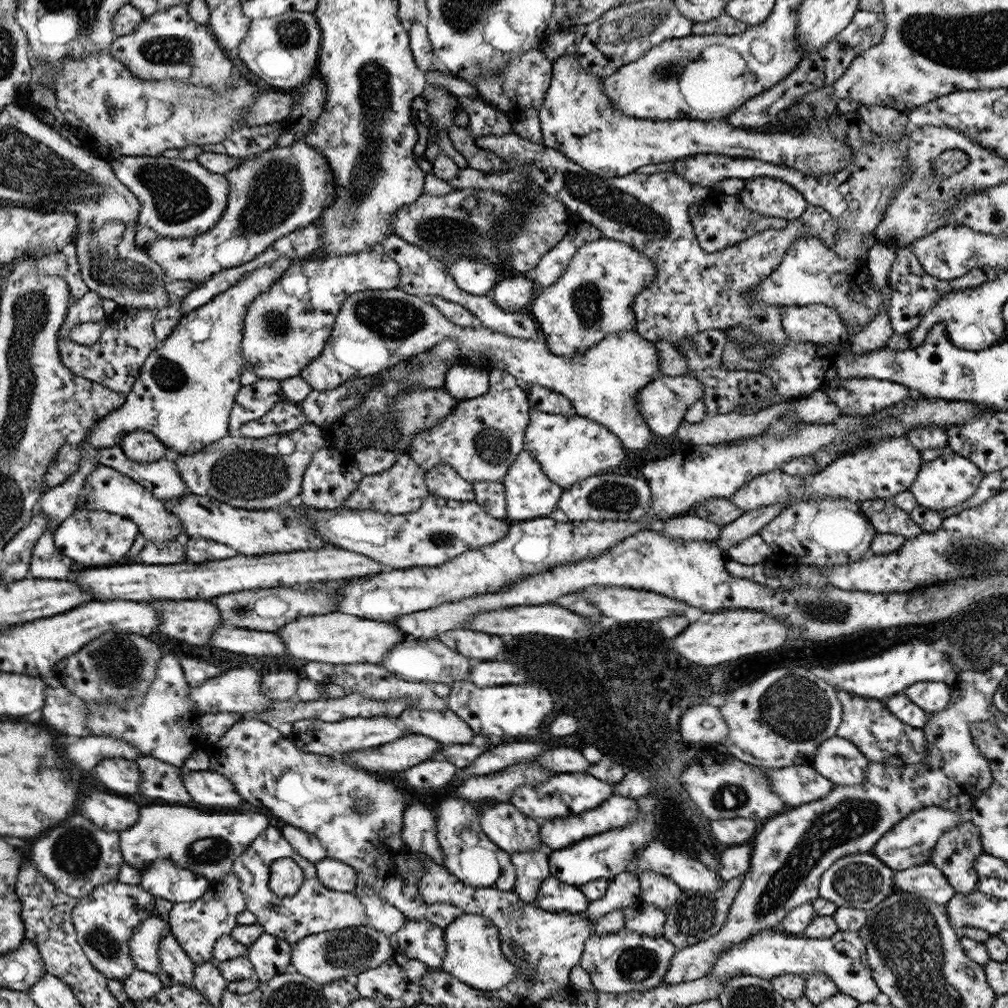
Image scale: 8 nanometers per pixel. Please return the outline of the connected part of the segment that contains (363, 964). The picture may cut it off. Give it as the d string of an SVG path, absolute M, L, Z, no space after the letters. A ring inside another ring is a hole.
M369 923L357 927L311 934L298 940L293 946L295 948L292 951L294 971L318 984L330 984L334 980L342 980L346 976L366 972L390 960L394 954L389 942L389 935L376 930Z

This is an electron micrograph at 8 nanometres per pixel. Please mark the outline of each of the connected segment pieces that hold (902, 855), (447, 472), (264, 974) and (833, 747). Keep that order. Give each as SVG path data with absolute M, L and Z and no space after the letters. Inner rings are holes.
M932 805L912 811L906 818L900 820L892 830L886 832L872 850L879 860L882 860L888 867L895 871L901 871L912 867L920 867L930 862L931 853L936 847L937 840L944 834L956 828L960 822L968 822L969 814L950 811L939 805Z
M436 466L425 471L425 481L432 495L460 500L462 502L474 501L474 487L472 483L464 480L450 466Z
M264 932L248 947L246 955L255 967L258 981L264 984L285 973L290 964L290 943Z
M834 736L820 744L811 766L834 786L855 786L864 782L868 765L868 758L850 740Z

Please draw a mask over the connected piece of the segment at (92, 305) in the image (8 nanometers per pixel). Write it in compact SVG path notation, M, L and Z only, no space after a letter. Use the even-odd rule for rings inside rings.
M88 292L80 299L76 299L68 308L68 314L64 318L64 324L58 332L59 340L69 336L72 327L82 322L100 322L107 320L109 316L104 311L104 300L96 292Z

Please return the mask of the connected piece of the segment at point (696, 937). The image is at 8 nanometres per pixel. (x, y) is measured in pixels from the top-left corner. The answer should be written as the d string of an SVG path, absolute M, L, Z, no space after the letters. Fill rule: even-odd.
M744 874L725 882L722 892L700 892L695 890L681 891L674 904L670 905L666 914L663 936L671 940L676 948L681 949L714 936L726 922L728 910L740 889Z

